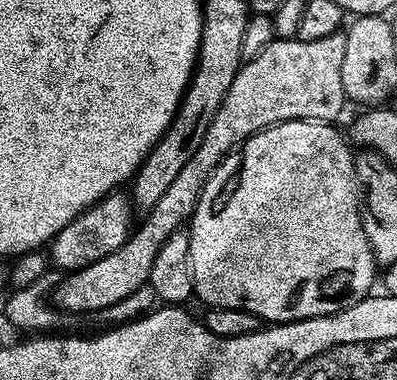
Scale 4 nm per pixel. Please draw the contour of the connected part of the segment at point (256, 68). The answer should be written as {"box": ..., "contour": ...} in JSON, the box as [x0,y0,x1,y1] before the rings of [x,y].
{"box":[49,31,345,314],"contour":[[[342,31],[329,34],[329,38],[321,38],[317,42],[305,42],[301,39],[281,40],[274,39],[261,54],[254,56],[252,60],[246,61],[240,67],[237,78],[233,78],[233,86],[225,94],[221,102],[221,110],[213,114],[213,122],[209,122],[209,130],[205,130],[205,138],[201,138],[201,146],[193,153],[193,158],[185,162],[185,166],[177,174],[174,182],[165,189],[165,194],[153,206],[151,212],[142,217],[143,225],[136,227],[131,233],[131,237],[125,242],[125,246],[113,250],[105,258],[100,258],[98,262],[93,262],[93,266],[85,266],[81,270],[64,275],[63,280],[55,280],[49,293],[49,299],[60,312],[70,314],[70,312],[99,312],[106,313],[109,306],[129,298],[133,290],[141,290],[148,287],[153,270],[153,261],[157,258],[157,250],[169,238],[169,234],[180,231],[190,221],[195,207],[199,201],[201,190],[205,182],[213,174],[224,156],[228,152],[234,152],[239,145],[244,144],[250,136],[255,136],[264,128],[272,128],[275,124],[283,124],[286,120],[317,120],[320,122],[338,121],[338,116],[343,112],[345,97],[341,86],[341,62],[345,59],[345,35]]]}

